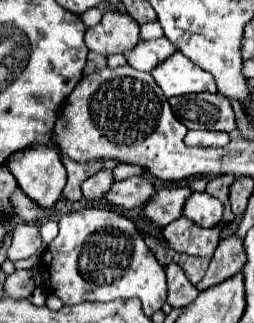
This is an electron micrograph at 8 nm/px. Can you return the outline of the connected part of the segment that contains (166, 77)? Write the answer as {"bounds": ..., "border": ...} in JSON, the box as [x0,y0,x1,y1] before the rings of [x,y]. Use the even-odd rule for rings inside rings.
{"bounds":[151,53,217,97],"border":[[[177,53],[171,55],[157,71],[151,71],[165,97],[189,95],[189,93],[217,93],[217,85],[211,73],[197,67],[191,59]]]}

